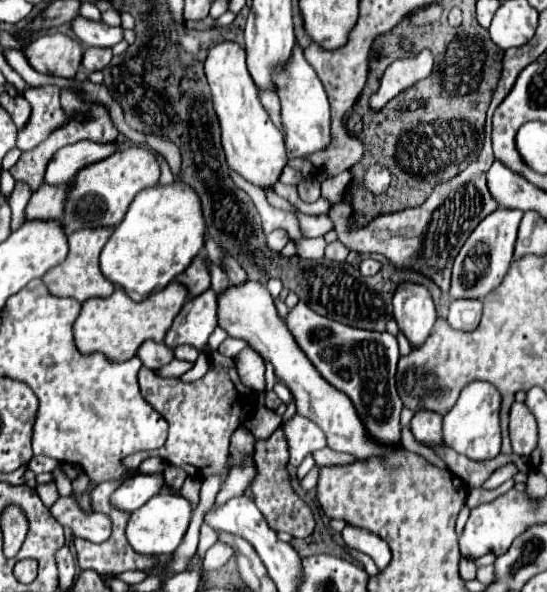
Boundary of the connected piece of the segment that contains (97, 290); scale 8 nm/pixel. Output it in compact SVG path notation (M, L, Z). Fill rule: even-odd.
M84 228L84 230L70 234L68 236L70 252L68 252L66 260L42 276L42 282L46 284L48 292L52 296L74 298L78 302L84 302L88 298L108 298L114 292L114 286L108 280L104 280L100 266L98 266L98 256L100 256L100 250L104 248L104 244L108 242L110 234L112 234L112 228L94 228L94 230Z

